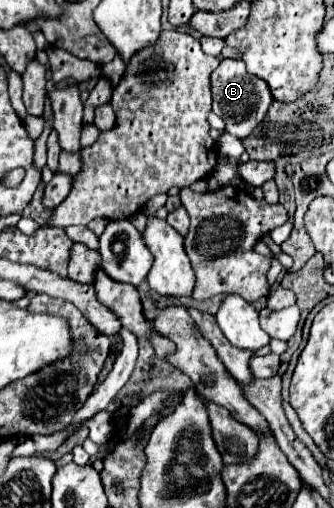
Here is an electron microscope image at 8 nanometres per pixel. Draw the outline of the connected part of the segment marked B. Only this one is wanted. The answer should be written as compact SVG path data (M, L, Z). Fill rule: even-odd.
M221 59L215 73L211 73L211 93L213 93L213 113L217 113L225 121L227 125L225 131L239 139L247 137L259 125L259 121L267 113L267 107L273 101L269 85L263 79L247 73L243 61L239 59Z

